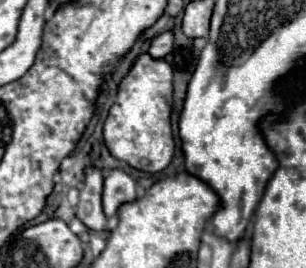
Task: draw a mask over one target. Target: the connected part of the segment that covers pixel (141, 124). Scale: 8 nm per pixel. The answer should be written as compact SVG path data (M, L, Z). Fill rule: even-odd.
M148 53L138 55L126 77L118 83L116 101L104 121L104 143L110 155L146 173L158 173L166 169L174 155L170 111L172 67L164 59L154 59Z

